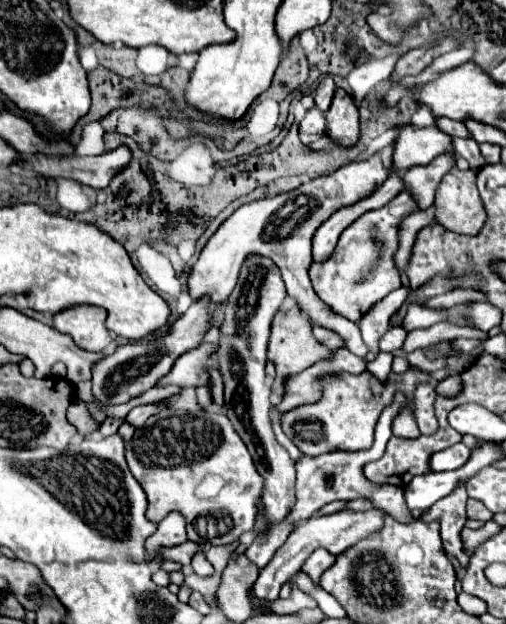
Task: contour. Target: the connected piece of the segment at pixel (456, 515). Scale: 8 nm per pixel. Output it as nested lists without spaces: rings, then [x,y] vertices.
[[[460,482],[452,494],[448,494],[446,498],[438,500],[430,510],[426,510],[424,518],[426,520],[438,520],[442,524],[442,548],[444,552],[452,554],[454,558],[460,560],[460,566],[466,568],[468,566],[468,554],[464,551],[463,542],[460,533],[466,520],[466,503],[468,494],[466,492],[465,483]]]

